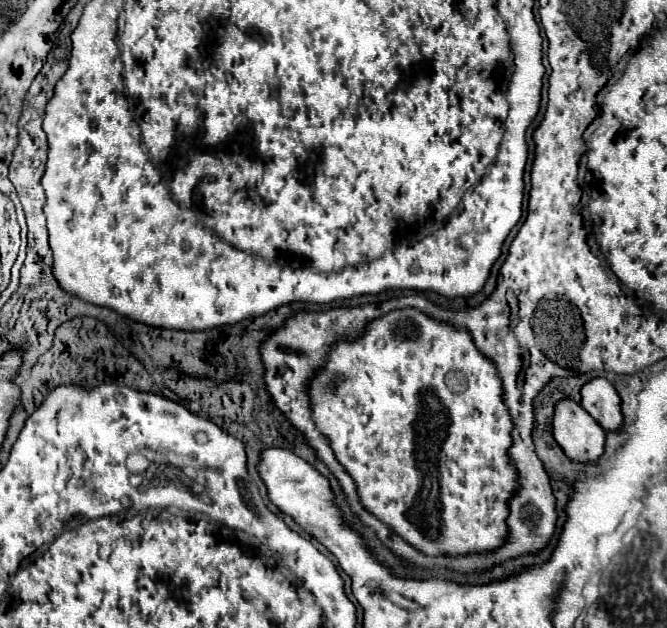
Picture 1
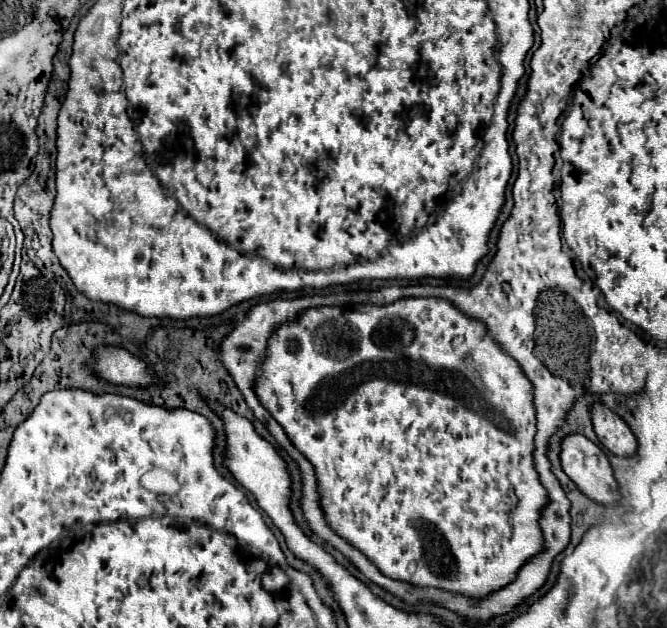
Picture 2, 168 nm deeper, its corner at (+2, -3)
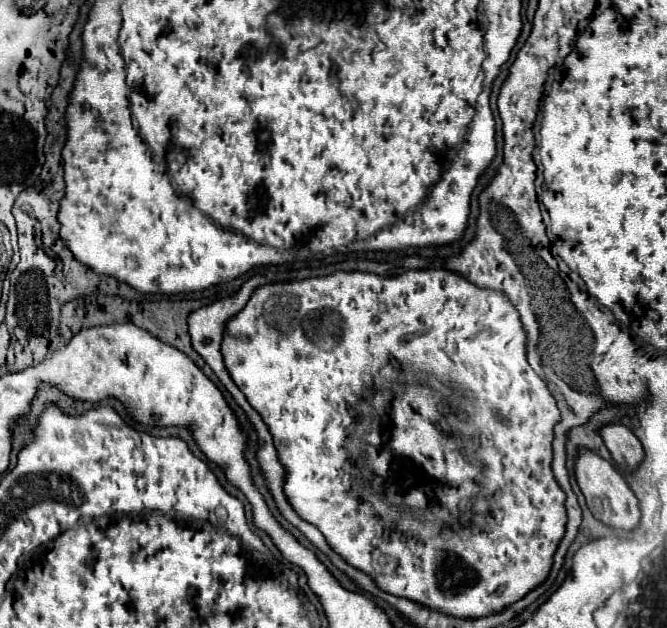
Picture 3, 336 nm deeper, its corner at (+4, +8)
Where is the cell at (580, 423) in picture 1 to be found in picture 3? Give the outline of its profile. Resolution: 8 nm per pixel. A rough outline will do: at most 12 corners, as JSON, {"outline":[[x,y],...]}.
{"outline":[[589,448],[573,468],[587,506],[633,530],[641,512],[621,472]]}

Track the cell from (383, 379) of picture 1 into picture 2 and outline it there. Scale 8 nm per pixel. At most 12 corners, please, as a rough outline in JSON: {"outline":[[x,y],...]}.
{"outline":[[447,299],[305,309],[255,395],[325,523],[481,601],[543,551],[533,385]]}

